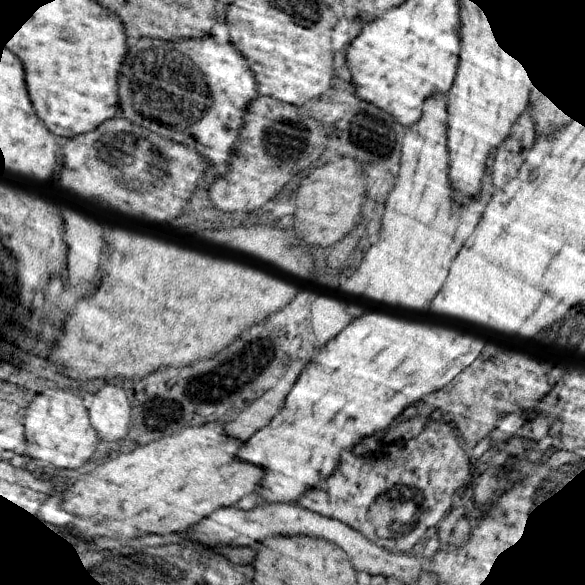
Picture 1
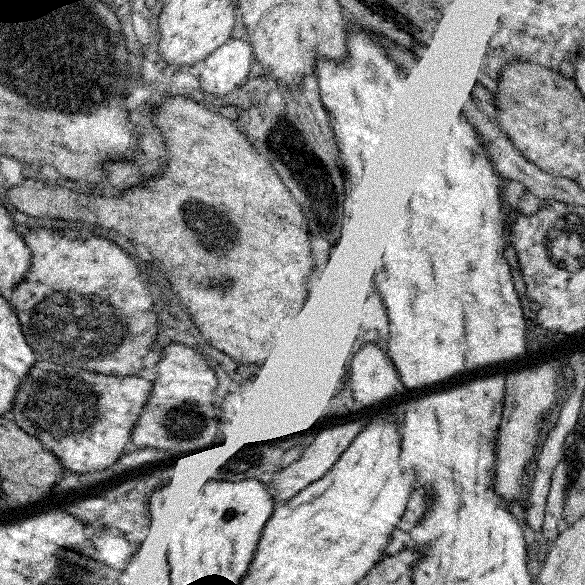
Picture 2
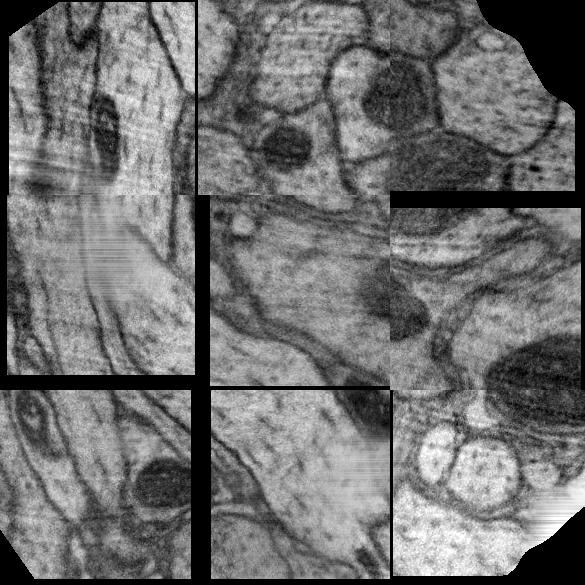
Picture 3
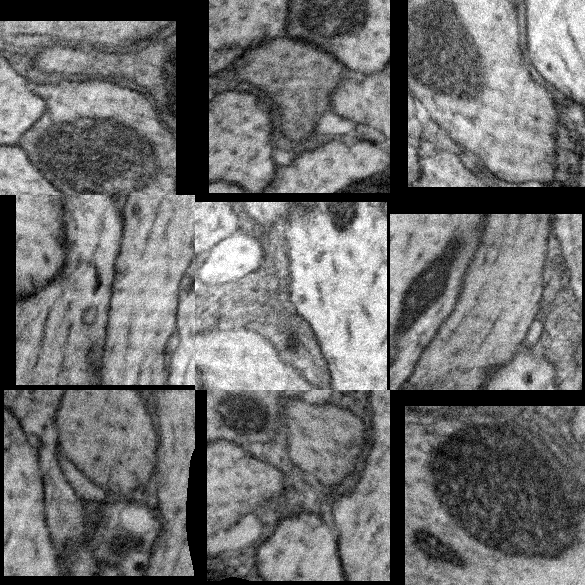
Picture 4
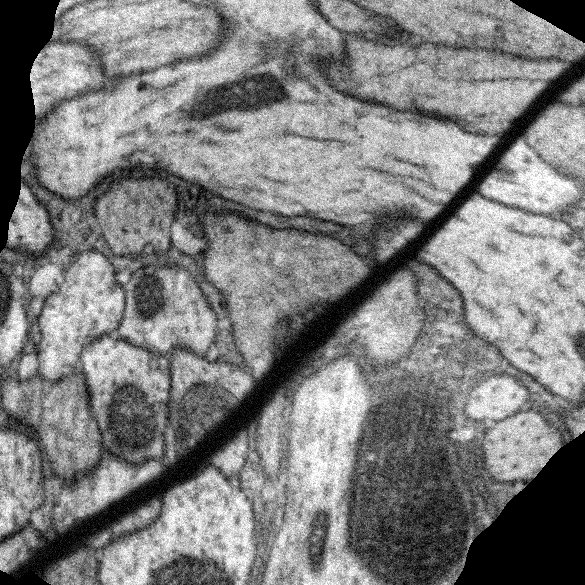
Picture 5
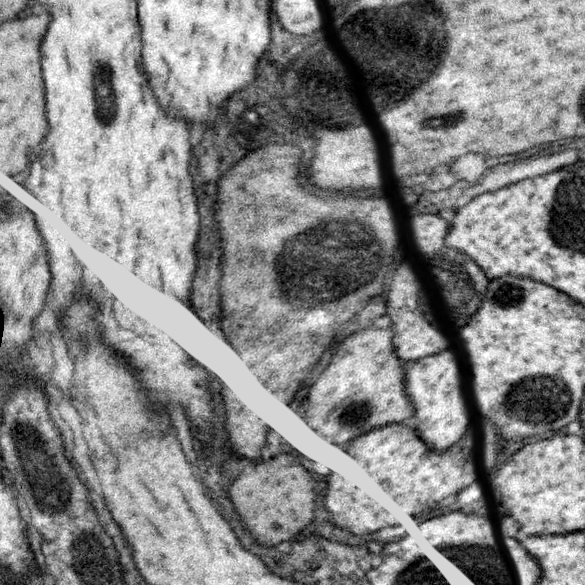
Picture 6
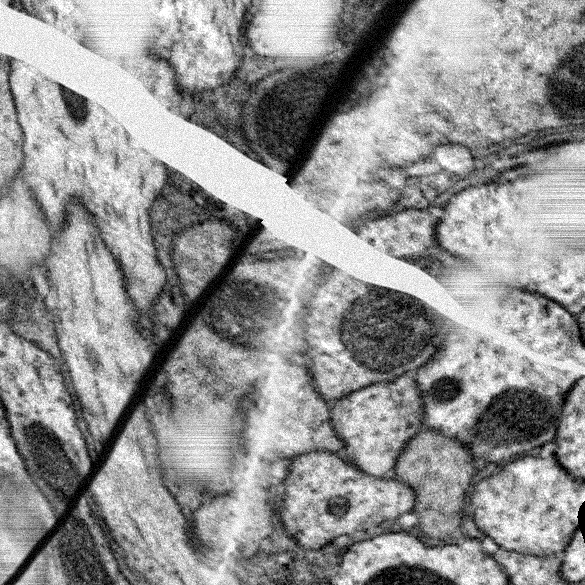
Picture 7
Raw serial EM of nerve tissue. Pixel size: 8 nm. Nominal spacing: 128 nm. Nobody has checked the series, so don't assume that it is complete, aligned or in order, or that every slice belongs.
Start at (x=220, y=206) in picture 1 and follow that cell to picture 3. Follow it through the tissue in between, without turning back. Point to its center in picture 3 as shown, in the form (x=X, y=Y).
(x=298, y=155)

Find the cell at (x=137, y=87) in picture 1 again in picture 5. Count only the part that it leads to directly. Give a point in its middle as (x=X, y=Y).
(x=126, y=389)

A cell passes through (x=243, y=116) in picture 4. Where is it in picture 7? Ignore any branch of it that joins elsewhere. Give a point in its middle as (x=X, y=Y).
(x=530, y=508)

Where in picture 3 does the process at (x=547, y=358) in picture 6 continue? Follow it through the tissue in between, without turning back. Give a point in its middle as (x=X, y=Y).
(x=496, y=99)

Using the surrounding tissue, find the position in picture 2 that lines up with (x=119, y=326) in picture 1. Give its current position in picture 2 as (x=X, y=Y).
(x=174, y=150)

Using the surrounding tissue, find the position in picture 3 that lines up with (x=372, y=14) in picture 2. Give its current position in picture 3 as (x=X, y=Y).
(x=347, y=557)

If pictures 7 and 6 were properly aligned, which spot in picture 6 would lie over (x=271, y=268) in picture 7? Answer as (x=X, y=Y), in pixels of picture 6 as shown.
(x=342, y=218)

